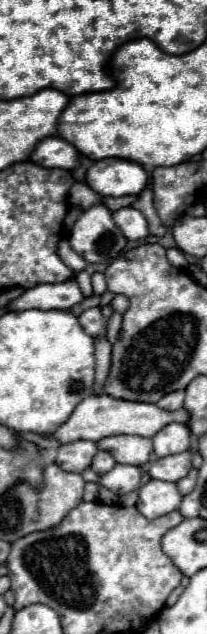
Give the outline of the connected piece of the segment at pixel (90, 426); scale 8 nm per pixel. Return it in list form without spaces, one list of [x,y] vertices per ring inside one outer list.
[[[105,393],[99,395],[89,395],[85,401],[81,401],[77,405],[77,409],[71,413],[71,417],[67,419],[67,423],[63,423],[59,429],[55,429],[53,433],[49,433],[49,437],[55,437],[57,441],[65,443],[73,443],[73,441],[99,441],[101,437],[109,437],[109,435],[121,435],[121,433],[131,433],[131,435],[143,435],[143,437],[153,437],[157,431],[161,431],[165,425],[169,423],[185,423],[189,421],[187,411],[179,409],[179,411],[163,411],[157,405],[149,405],[149,403],[131,403],[131,401],[117,401]]]

